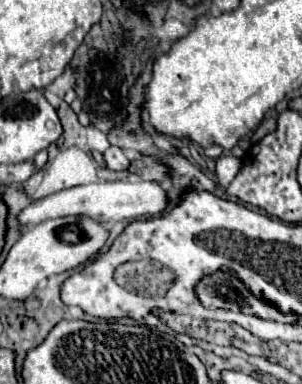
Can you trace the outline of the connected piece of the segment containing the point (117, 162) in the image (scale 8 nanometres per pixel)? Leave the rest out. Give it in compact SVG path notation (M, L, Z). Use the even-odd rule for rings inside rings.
M111 146L105 154L105 162L107 162L107 168L109 170L127 170L129 168L129 160L127 160L127 156L121 152L121 148L115 148L115 146Z

